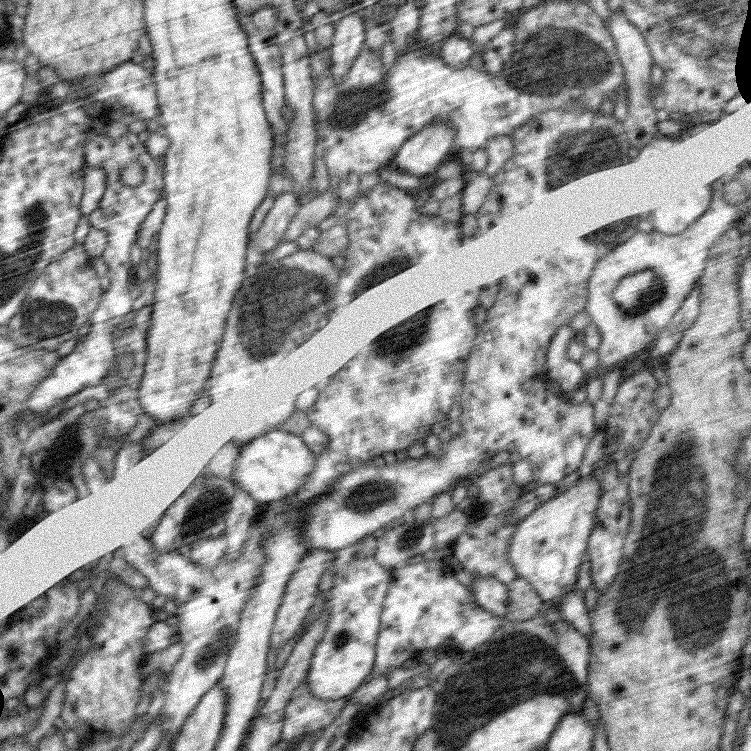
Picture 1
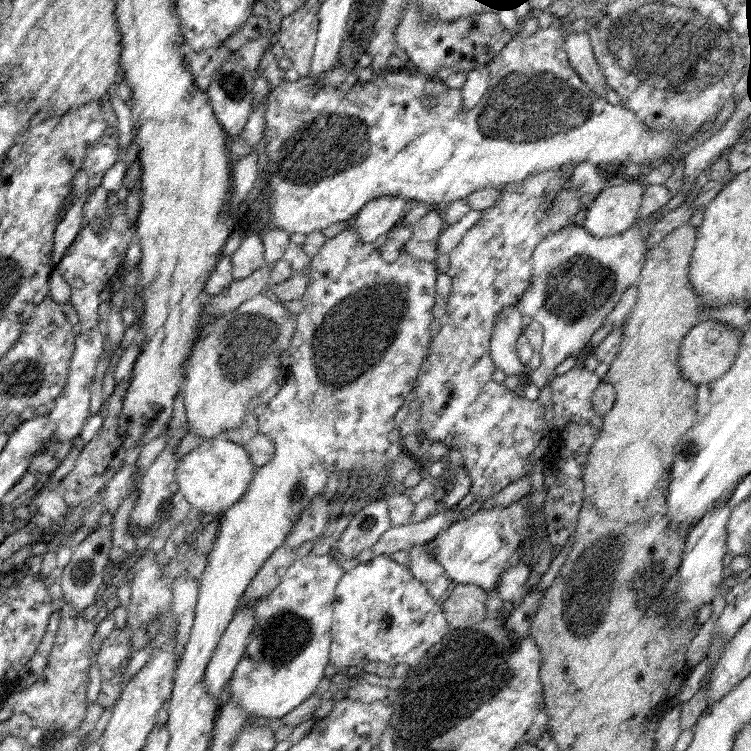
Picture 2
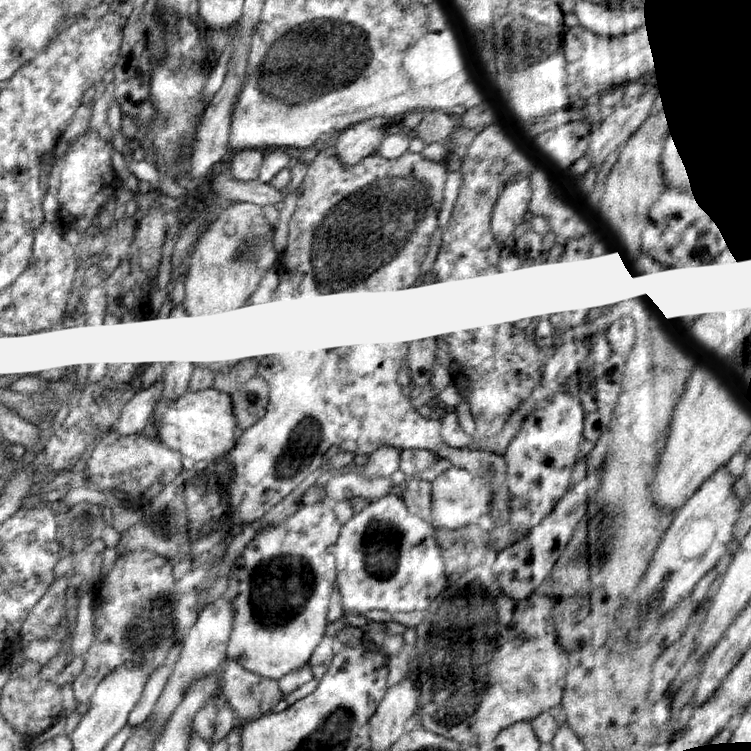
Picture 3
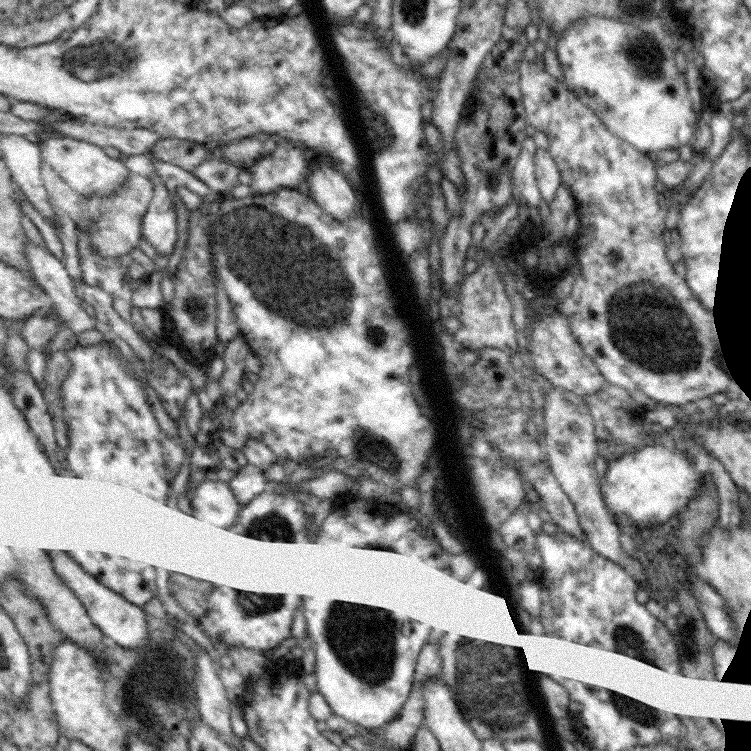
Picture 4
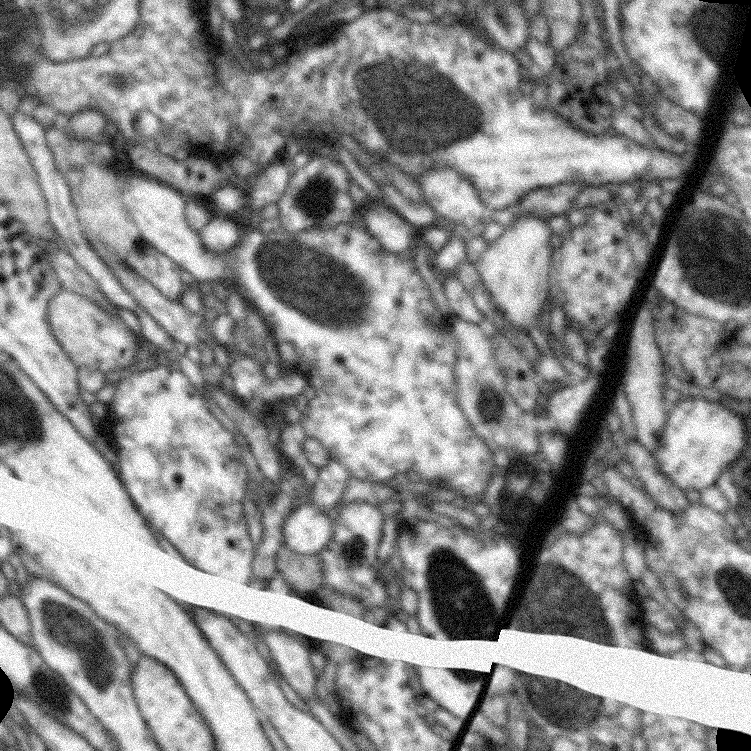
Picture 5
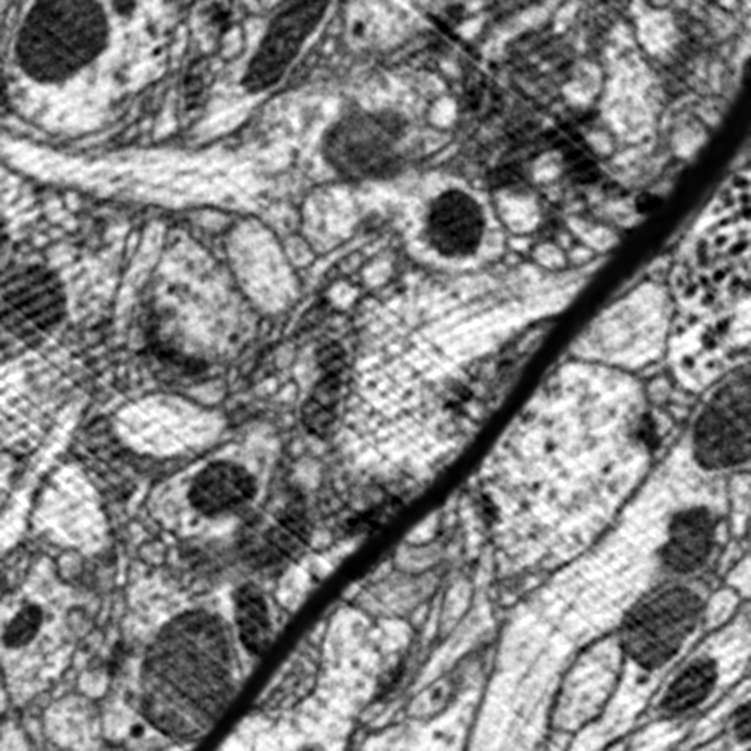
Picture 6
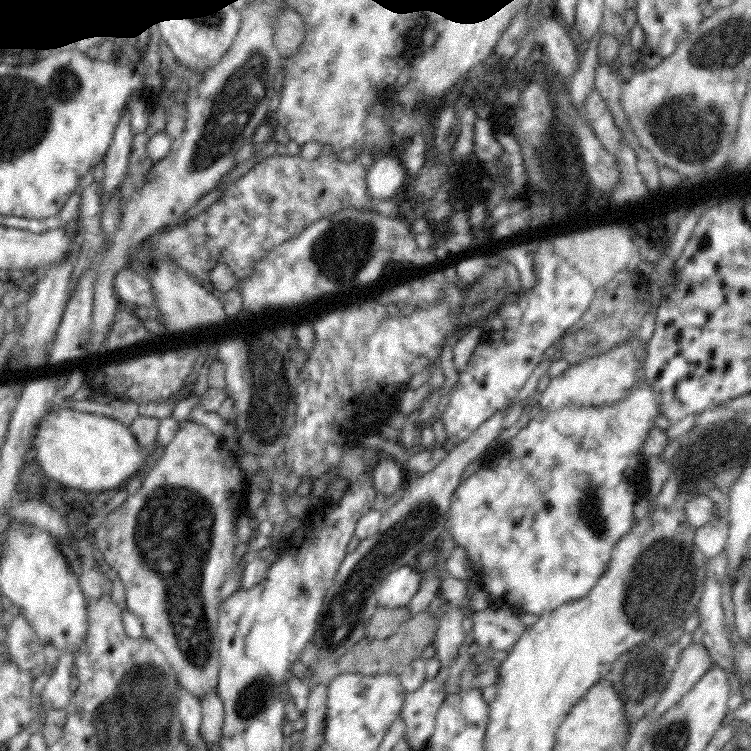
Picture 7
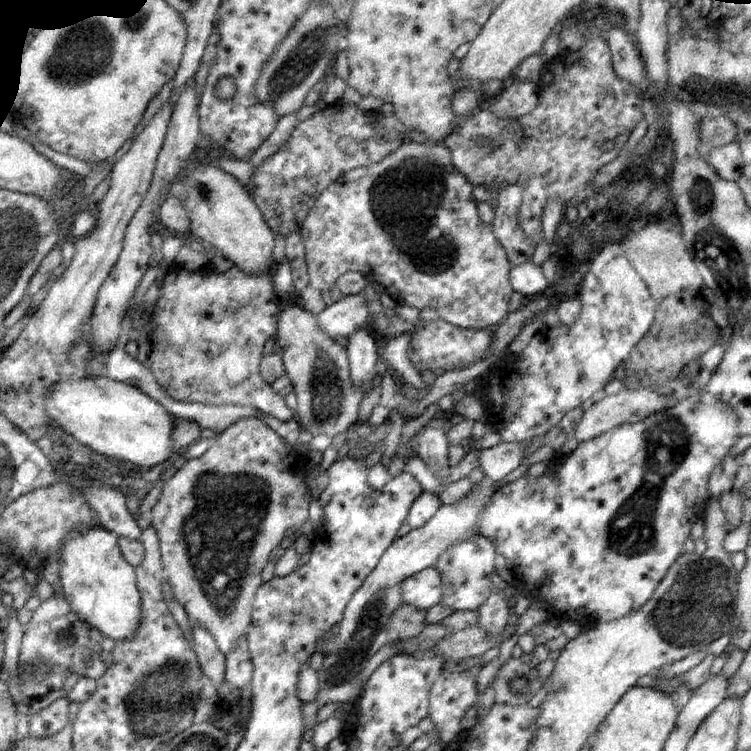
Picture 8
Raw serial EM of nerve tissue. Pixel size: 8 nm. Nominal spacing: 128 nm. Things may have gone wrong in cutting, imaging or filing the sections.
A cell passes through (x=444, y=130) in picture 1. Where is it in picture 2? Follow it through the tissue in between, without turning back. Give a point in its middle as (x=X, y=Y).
(x=378, y=217)

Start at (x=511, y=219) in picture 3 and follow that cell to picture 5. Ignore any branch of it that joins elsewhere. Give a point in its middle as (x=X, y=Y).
(x=219, y=235)

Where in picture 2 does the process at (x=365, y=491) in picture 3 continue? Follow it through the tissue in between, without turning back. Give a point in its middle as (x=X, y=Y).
(x=397, y=538)

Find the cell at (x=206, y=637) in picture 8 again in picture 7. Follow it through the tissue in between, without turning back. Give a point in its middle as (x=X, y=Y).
(x=188, y=706)

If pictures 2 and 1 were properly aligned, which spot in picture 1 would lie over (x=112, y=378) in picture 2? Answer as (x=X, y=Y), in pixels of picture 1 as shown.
(x=143, y=328)

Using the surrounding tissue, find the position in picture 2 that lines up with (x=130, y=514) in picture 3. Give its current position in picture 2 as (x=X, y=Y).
(x=132, y=562)

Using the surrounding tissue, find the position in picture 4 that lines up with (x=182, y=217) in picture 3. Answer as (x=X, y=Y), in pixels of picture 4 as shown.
(x=429, y=286)

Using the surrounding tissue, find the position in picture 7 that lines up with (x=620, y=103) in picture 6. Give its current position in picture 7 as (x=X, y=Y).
(x=550, y=154)

